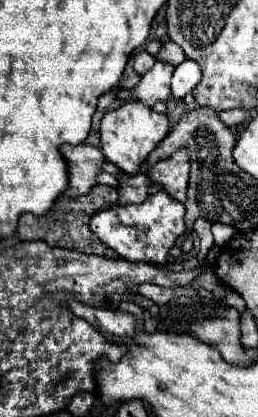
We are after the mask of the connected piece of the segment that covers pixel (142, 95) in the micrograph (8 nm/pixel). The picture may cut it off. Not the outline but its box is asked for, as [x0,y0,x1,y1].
[130,60,174,106]

